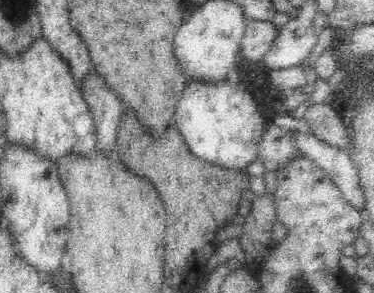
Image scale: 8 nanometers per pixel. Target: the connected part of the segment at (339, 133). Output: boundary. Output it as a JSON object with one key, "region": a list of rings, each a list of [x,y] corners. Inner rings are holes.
{"region":[[[321,103],[309,107],[304,118],[309,126],[309,133],[327,145],[346,150],[350,145],[347,130],[341,117],[331,106]]]}

